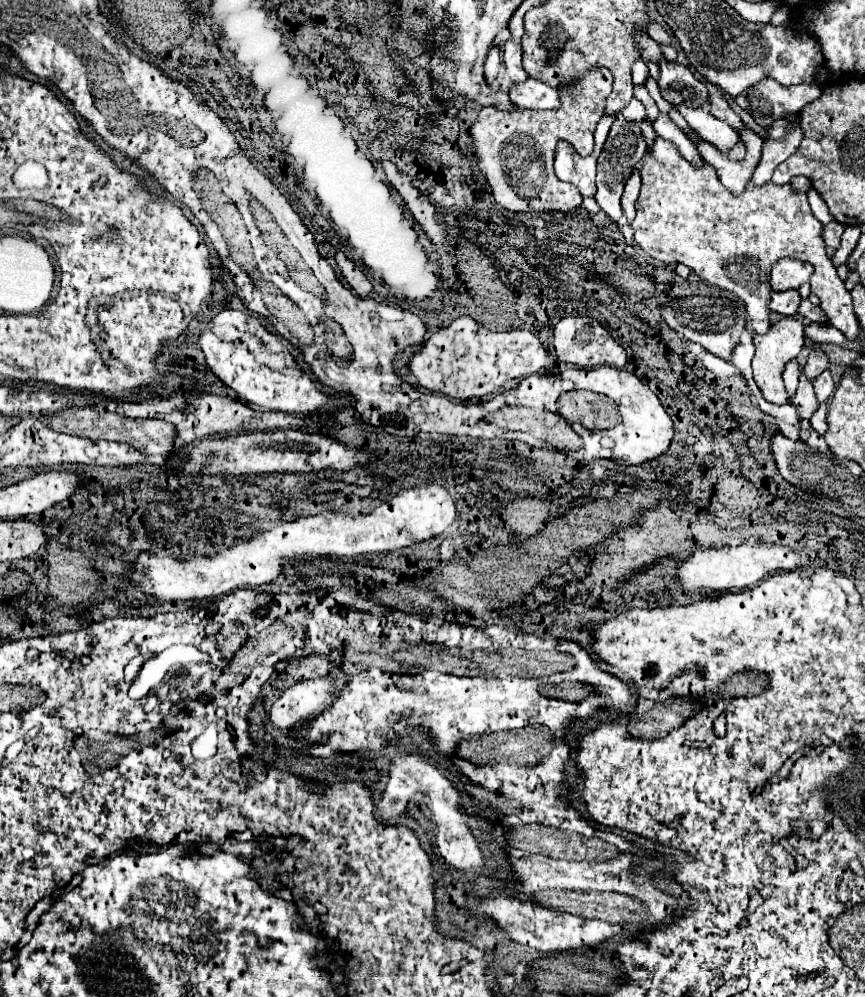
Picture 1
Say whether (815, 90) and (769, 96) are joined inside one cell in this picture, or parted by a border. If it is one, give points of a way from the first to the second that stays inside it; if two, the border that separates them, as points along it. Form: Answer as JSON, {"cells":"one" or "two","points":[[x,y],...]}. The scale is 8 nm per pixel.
{"cells":"one","points":[[786,100]]}

